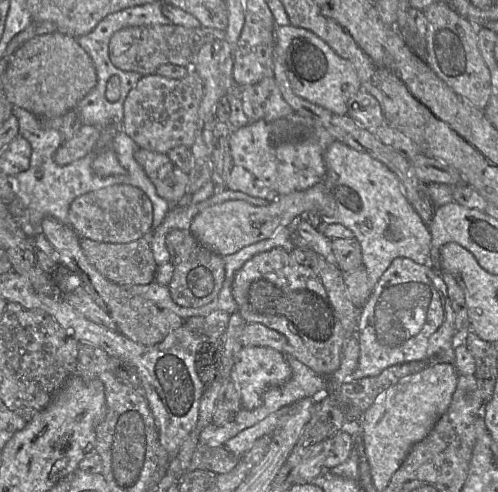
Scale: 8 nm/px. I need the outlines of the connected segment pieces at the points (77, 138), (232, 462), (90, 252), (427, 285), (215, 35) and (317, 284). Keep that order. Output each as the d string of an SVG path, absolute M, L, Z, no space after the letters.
M82 125L79 130L66 140L57 150L54 160L60 165L68 165L83 158L89 152L97 148L101 137L101 129L93 125Z
M198 444L189 465L188 471L210 470L216 474L230 472L238 463L239 458L224 446L209 447Z
M152 233L122 244L98 242L81 238L80 245L88 261L108 280L123 287L146 285L154 281L158 264L151 248Z
M398 257L392 261L362 307L358 322L357 338L360 355L358 367L350 380L378 376L390 366L407 362L429 361L429 363L454 365L455 345L466 343L466 333L458 333L455 330L454 311L440 272L431 265L420 265L410 258Z
M180 25L133 26L117 31L109 43L112 63L123 71L137 72L143 76L156 74L159 66L174 64L192 68L199 50L215 39L225 40L226 31L209 27L185 28Z
M274 248L249 259L235 273L231 289L237 304L237 313L242 319L246 323L263 324L285 336L290 347L289 356L309 366L323 377L329 377L338 370L347 333L329 300L324 285L312 267L299 264L291 252Z

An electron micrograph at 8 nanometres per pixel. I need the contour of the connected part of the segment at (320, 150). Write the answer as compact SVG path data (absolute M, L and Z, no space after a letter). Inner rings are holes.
M296 112L275 121L259 120L233 129L229 140L233 166L226 187L270 202L295 191L307 190L324 177L326 172L324 155L334 141L336 141L335 138L320 121Z

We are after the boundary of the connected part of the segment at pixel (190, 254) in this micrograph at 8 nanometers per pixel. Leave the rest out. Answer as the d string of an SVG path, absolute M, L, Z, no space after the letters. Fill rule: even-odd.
M174 229L167 235L166 245L173 264L168 286L173 301L183 307L199 308L216 299L225 280L223 256L202 245L190 230Z

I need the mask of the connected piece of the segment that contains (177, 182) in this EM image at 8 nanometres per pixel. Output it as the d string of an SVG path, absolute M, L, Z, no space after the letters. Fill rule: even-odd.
M139 147L134 156L154 184L157 194L171 206L177 205L187 192L189 174L172 162L167 154Z

